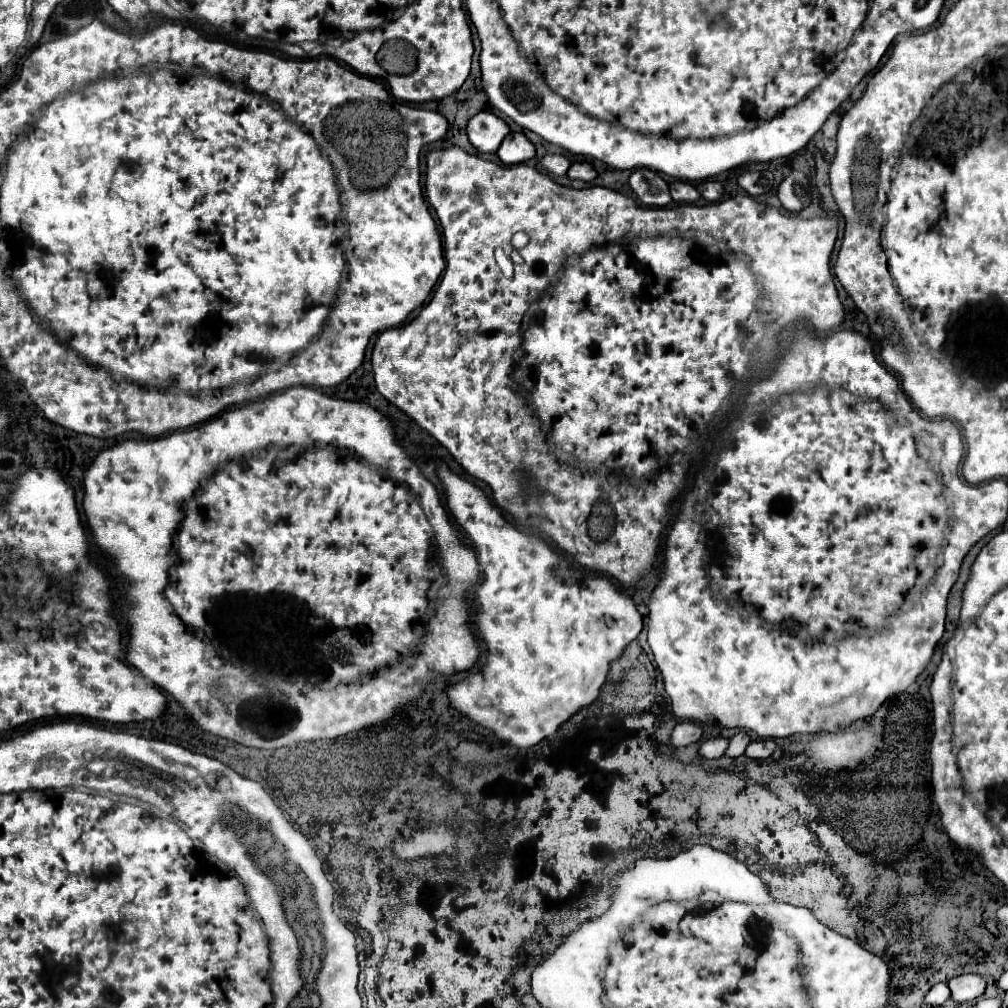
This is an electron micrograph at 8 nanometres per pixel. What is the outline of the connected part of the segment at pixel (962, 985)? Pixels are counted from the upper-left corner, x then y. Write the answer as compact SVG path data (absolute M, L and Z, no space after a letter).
M968 973L968 975L958 975L958 977L950 979L948 987L952 991L952 999L956 1003L964 1003L964 1001L978 999L986 989L986 981L982 975Z

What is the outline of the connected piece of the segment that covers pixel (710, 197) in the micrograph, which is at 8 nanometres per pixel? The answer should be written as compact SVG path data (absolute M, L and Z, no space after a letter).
M710 179L710 181L700 181L698 191L706 201L718 201L722 197L722 193L724 193L724 187L722 187L720 181Z

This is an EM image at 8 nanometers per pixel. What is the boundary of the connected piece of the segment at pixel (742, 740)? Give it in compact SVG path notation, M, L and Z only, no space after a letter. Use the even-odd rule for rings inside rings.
M744 731L736 733L736 735L730 739L730 745L728 745L728 749L726 749L726 755L728 755L728 757L740 757L740 755L744 755L748 743L750 743L748 733L744 733Z

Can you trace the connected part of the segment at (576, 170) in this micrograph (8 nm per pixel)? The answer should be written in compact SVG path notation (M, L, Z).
M574 163L568 169L568 177L570 179L580 179L580 181L592 181L592 179L596 179L596 171L590 163Z

